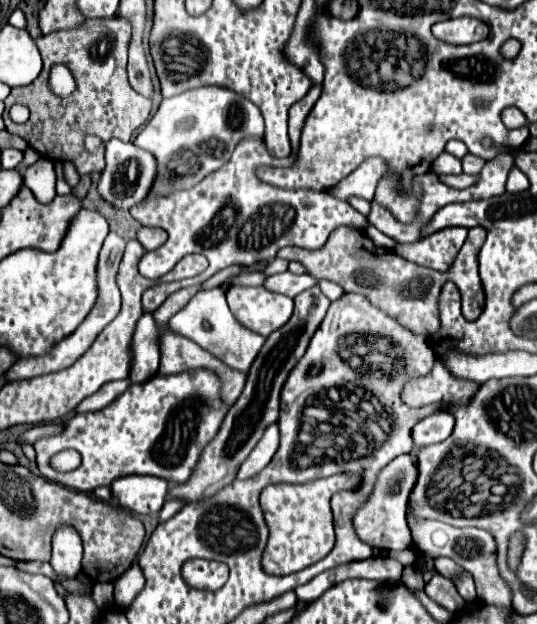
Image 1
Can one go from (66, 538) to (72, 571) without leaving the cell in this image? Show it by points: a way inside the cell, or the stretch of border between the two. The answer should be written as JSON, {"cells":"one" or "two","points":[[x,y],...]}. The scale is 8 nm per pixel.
{"cells":"one","points":[[69,555]]}

